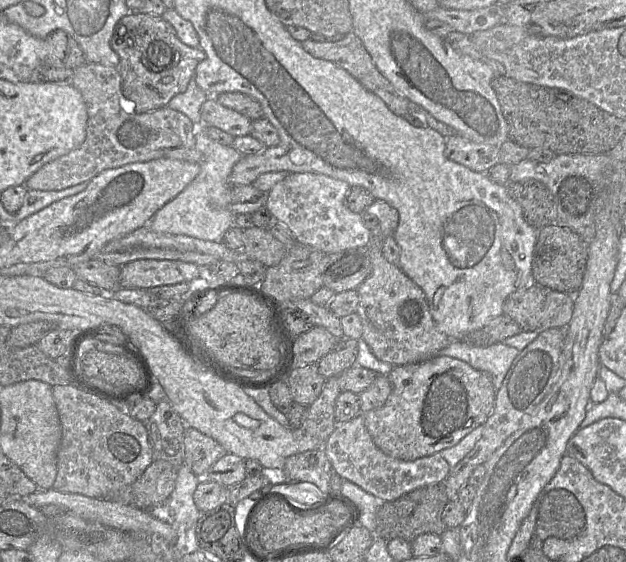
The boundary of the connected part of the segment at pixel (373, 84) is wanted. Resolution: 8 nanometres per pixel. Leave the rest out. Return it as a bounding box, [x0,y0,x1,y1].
[301,32,456,138]

